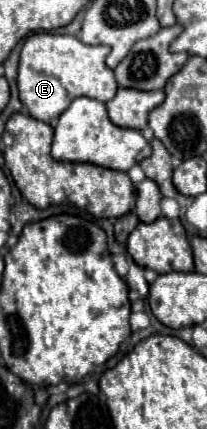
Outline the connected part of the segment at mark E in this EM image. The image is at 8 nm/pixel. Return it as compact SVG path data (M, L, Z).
M35 32L21 50L19 60L19 98L27 106L29 114L41 122L57 120L77 96L89 96L99 102L109 102L117 92L117 80L113 70L105 64L111 48L99 44L89 46L69 34Z

